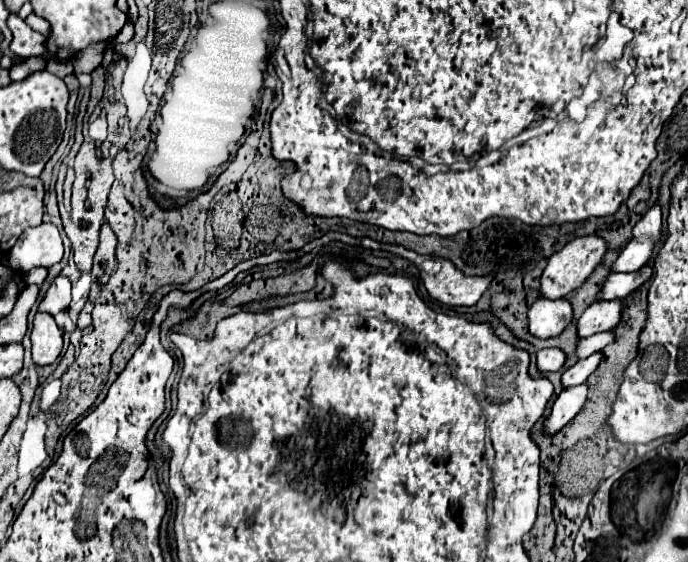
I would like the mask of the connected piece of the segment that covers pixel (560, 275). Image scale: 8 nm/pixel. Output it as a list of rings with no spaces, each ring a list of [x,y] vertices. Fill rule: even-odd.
[[[579,237],[553,253],[541,275],[539,293],[547,299],[561,299],[583,285],[605,257],[607,245],[601,237]]]

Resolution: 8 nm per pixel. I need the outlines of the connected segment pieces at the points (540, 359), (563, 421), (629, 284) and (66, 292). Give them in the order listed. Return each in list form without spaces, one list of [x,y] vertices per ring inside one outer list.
[[[541,349],[537,351],[537,369],[541,373],[559,371],[565,363],[565,353],[561,349]]]
[[[585,383],[563,391],[551,409],[551,415],[543,421],[543,433],[549,437],[557,435],[581,411],[581,407],[585,405],[585,399],[587,399]]]
[[[645,265],[641,271],[633,271],[633,273],[611,273],[605,281],[605,285],[601,287],[601,293],[597,295],[597,301],[605,299],[621,299],[627,297],[629,293],[633,293],[635,289],[641,287],[643,281],[647,281],[651,277],[653,269],[649,265]]]
[[[57,275],[55,281],[49,285],[43,301],[39,303],[39,311],[57,315],[59,311],[65,311],[71,303],[71,281],[63,275]]]

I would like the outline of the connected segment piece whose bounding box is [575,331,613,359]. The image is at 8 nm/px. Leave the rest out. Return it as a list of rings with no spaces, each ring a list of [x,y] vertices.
[[[609,331],[595,333],[595,335],[591,335],[591,337],[579,339],[577,345],[575,345],[575,355],[577,355],[577,359],[585,359],[585,357],[589,357],[591,353],[597,353],[597,351],[603,349],[605,345],[609,345],[611,341],[613,341],[613,333],[609,333]]]

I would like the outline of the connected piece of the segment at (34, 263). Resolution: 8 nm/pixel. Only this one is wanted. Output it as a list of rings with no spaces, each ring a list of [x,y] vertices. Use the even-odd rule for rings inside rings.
[[[41,223],[21,233],[13,249],[5,255],[5,265],[19,273],[35,267],[51,267],[63,257],[63,243],[59,229],[53,223]]]

